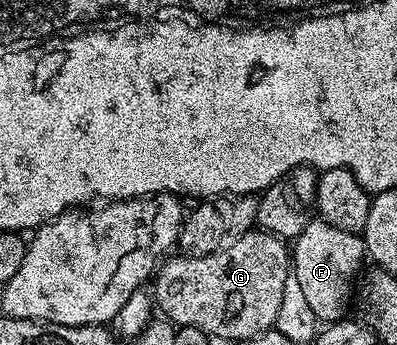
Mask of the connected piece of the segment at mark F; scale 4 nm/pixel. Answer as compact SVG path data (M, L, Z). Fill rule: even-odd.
M322 218L311 219L292 244L292 272L317 321L334 323L343 317L344 304L365 261L365 241L355 232L342 231Z

